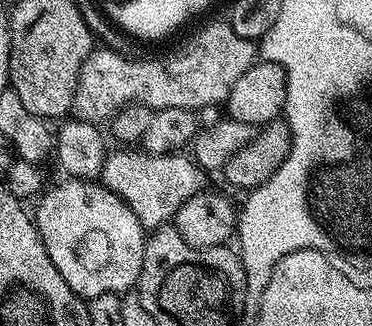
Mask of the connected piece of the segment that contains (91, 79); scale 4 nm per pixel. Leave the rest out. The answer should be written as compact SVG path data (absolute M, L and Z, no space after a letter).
M205 26L195 33L195 42L188 49L180 51L176 57L171 57L167 65L163 61L130 61L111 49L92 48L91 54L85 59L81 67L81 75L75 92L73 113L78 120L106 122L121 107L129 104L147 105L151 110L164 109L165 107L185 107L202 111L210 105L222 106L230 95L237 79L249 70L257 61L256 42L237 35L229 27Z

